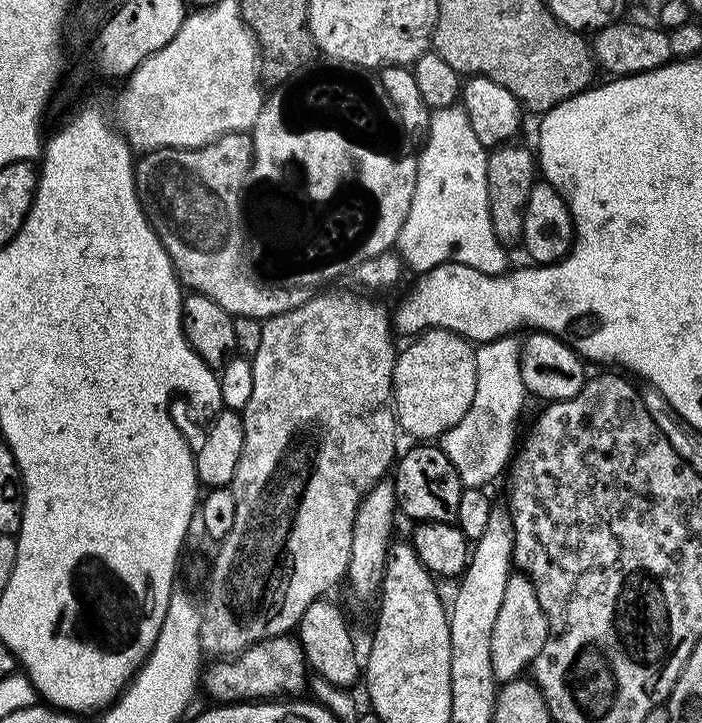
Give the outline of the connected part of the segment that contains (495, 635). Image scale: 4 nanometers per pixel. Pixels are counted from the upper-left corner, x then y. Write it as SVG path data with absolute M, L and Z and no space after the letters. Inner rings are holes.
M514 572L508 577L506 591L502 596L501 609L494 620L490 640L491 668L499 683L517 679L531 665L548 637L545 612L538 602L537 592L524 573Z

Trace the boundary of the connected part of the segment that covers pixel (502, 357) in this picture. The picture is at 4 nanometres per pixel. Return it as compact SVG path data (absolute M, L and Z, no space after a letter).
M509 334L500 337L499 340L489 340L481 343L476 348L476 373L478 382L474 386L474 402L470 402L470 410L442 437L442 447L444 452L454 462L454 470L458 470L460 482L465 488L484 488L499 474L507 469L510 459L514 454L514 447L518 440L516 436L516 419L520 416L520 411L524 408L524 398L526 391L522 382L522 375L519 370L519 358L521 341L515 340L515 335Z

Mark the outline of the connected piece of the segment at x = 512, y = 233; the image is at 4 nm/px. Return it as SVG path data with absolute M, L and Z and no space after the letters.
M521 142L499 144L488 152L486 162L486 182L490 198L490 222L494 226L494 238L505 249L517 247L522 238L522 218L526 214L526 201L530 199L530 190L538 179L538 160L526 145Z

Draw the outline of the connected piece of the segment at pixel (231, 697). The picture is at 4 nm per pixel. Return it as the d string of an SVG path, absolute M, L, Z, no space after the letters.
M295 635L257 640L254 646L231 658L220 658L203 669L202 692L217 705L268 702L273 698L296 698L308 684L310 669Z

